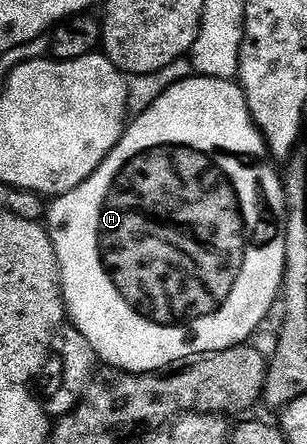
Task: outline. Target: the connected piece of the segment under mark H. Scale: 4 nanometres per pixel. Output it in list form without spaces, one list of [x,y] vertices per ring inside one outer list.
[[[191,75],[186,81],[181,81],[172,87],[168,87],[168,91],[164,91],[164,95],[160,95],[160,99],[156,99],[156,103],[152,103],[152,107],[148,107],[148,111],[137,114],[127,124],[126,132],[118,140],[114,150],[104,159],[104,163],[100,163],[100,167],[92,176],[84,179],[84,183],[80,183],[72,191],[61,194],[49,202],[44,218],[44,225],[49,232],[52,243],[54,244],[54,250],[58,256],[58,271],[62,278],[62,298],[66,301],[66,312],[69,320],[72,322],[73,328],[78,329],[84,335],[84,339],[88,339],[88,343],[92,343],[95,358],[99,362],[105,363],[112,369],[122,369],[126,373],[157,373],[159,371],[169,370],[179,363],[186,363],[191,359],[205,357],[207,353],[231,349],[234,345],[240,345],[251,340],[250,336],[261,327],[262,320],[270,313],[270,308],[273,305],[275,308],[282,291],[286,204],[284,203],[284,191],[282,190],[282,175],[279,166],[276,167],[273,164],[277,165],[270,156],[270,151],[266,147],[266,141],[262,138],[262,132],[255,127],[254,120],[250,117],[250,112],[246,106],[246,97],[242,93],[241,85],[234,81],[221,81],[215,77]]]

